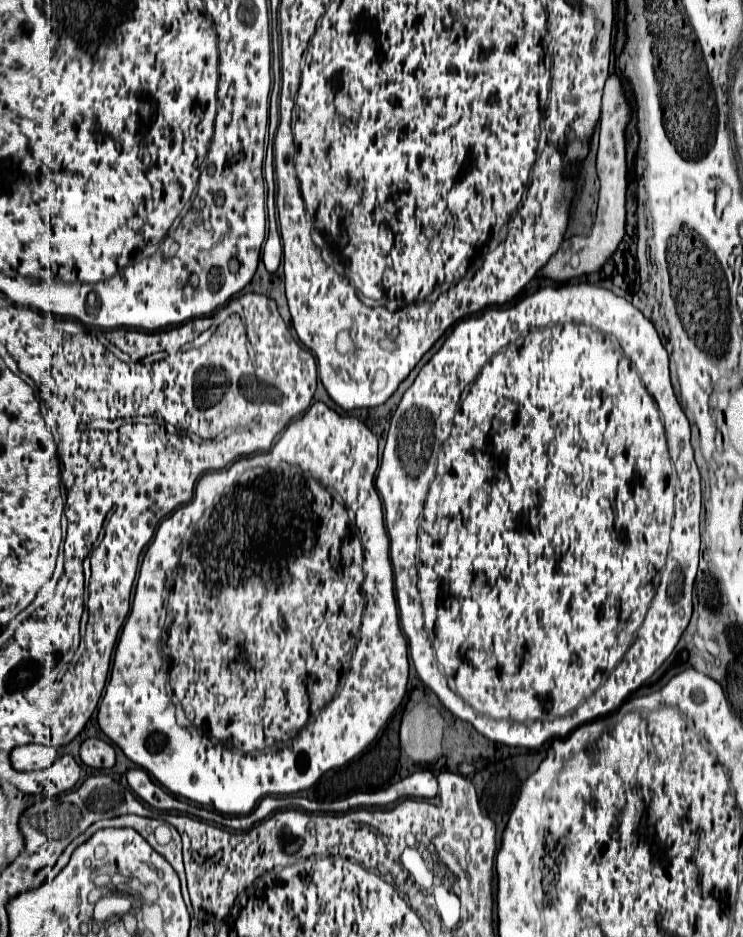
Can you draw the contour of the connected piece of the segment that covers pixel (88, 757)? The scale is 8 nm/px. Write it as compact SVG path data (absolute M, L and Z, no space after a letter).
M87 738L79 750L81 762L91 768L113 768L115 750L101 738Z

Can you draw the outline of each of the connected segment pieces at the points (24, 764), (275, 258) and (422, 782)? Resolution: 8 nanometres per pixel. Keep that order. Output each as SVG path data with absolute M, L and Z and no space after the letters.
M31 744L31 746L17 746L11 750L11 766L15 770L43 770L51 766L51 762L57 758L57 752L43 744Z
M271 224L271 228L269 228L269 236L267 236L267 242L265 242L265 246L263 246L263 262L265 262L265 268L267 268L271 274L279 268L281 256L283 256L281 236L279 236L275 224Z
M419 770L397 784L391 784L391 802L399 798L435 798L437 778L429 770Z

